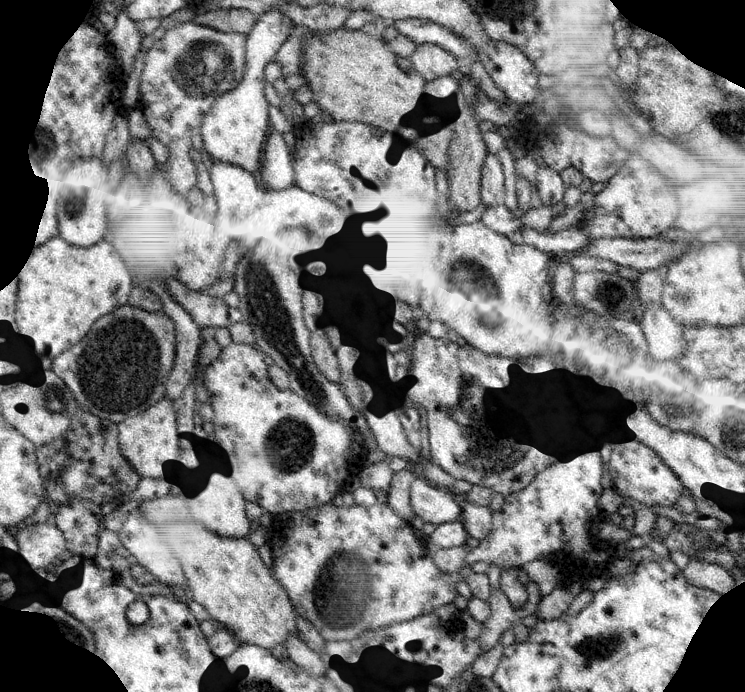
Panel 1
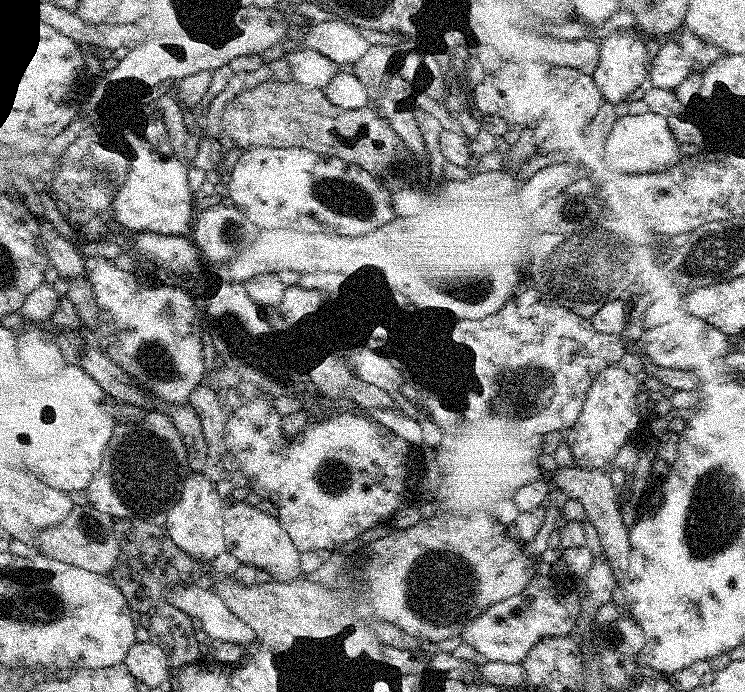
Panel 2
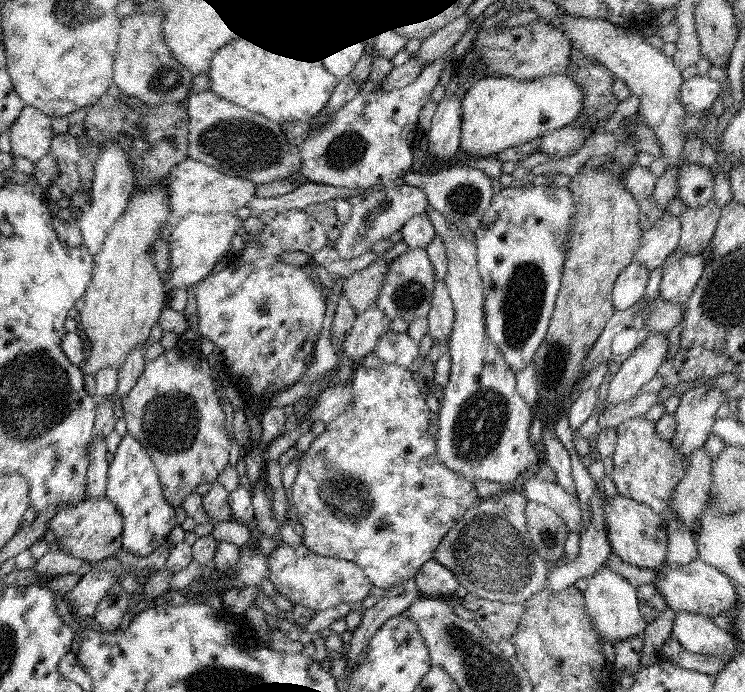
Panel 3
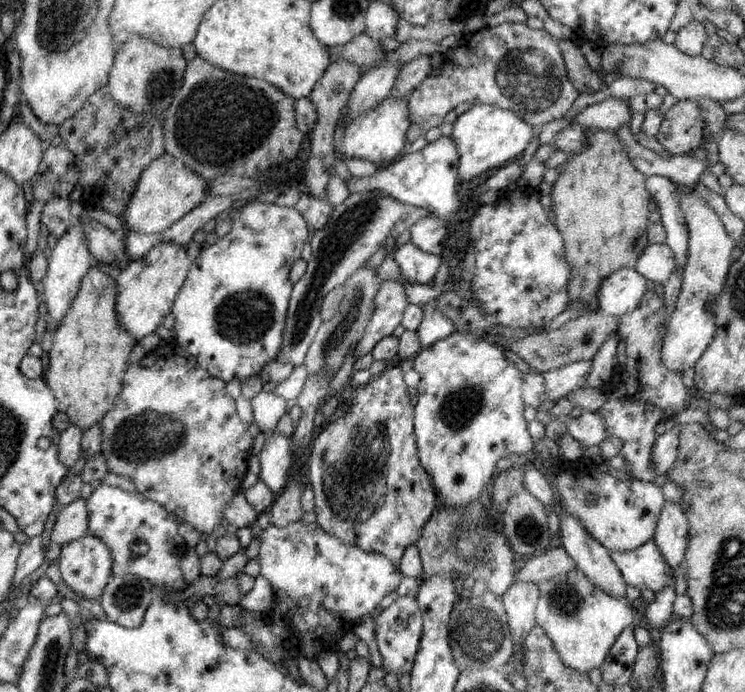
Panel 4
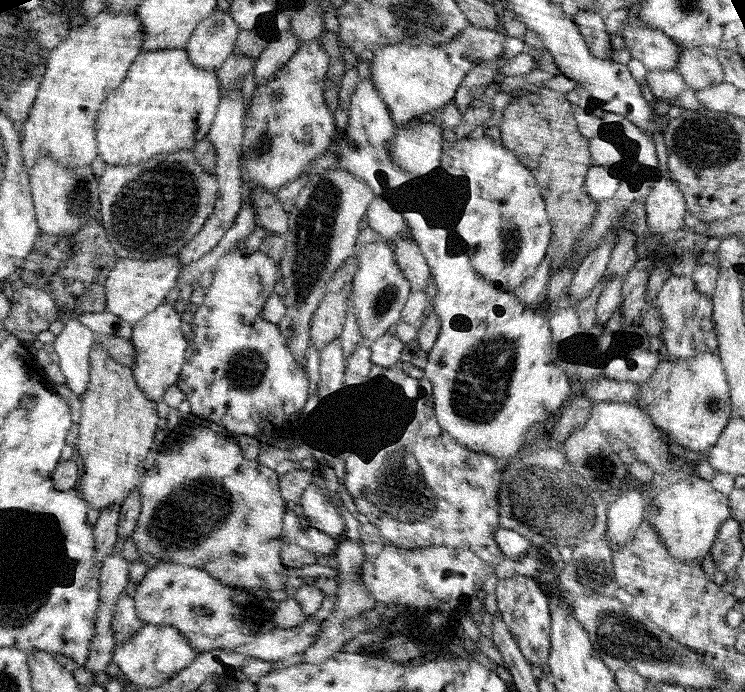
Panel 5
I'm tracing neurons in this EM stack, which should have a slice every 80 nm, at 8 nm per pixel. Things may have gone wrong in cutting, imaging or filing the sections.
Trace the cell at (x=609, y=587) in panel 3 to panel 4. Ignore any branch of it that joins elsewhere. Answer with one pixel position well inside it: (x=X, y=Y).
(x=583, y=623)

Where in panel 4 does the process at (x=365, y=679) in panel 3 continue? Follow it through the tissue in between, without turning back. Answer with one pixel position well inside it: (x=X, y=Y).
(x=399, y=633)

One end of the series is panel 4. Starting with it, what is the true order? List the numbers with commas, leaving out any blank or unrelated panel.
4, 1, 5, 2, 3

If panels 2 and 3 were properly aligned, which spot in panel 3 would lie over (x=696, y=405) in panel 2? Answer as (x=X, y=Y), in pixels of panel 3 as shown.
(x=328, y=670)

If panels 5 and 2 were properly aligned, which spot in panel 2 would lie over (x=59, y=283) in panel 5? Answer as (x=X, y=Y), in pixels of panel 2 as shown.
(x=162, y=590)

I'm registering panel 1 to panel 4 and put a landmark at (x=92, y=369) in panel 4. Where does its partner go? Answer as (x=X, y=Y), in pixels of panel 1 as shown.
(x=253, y=597)

